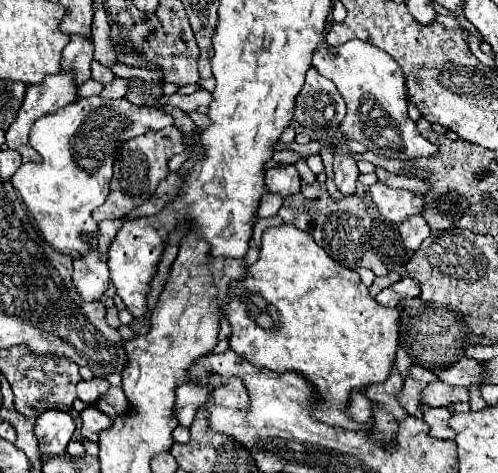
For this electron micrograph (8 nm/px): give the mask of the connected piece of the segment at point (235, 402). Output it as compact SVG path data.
M232 378L226 384L226 387L220 387L214 393L214 401L218 405L226 405L232 409L248 409L248 395L244 391L244 384L241 379Z

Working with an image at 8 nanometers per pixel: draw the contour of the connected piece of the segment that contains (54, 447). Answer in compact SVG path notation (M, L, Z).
M50 409L36 419L34 435L40 441L42 455L64 453L68 441L72 439L72 433L74 433L74 421L64 411Z

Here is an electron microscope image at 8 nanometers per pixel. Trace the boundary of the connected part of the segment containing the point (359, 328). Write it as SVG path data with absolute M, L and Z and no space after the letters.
M282 223L280 227L270 227L264 231L262 235L262 247L260 247L260 259L250 267L250 273L242 279L242 281L234 281L232 287L230 287L232 295L238 297L238 301L228 301L226 305L226 317L230 321L230 327L232 327L232 333L230 333L230 349L234 349L236 353L242 353L252 365L256 367L266 367L266 369L272 369L276 373L284 373L284 371L300 371L302 375L310 377L310 381L316 385L318 393L322 395L322 405L318 405L314 409L314 417L328 423L328 425L336 425L336 427L342 427L342 429L362 429L360 423L352 421L346 413L344 413L344 407L346 407L346 401L350 397L350 391L352 389L364 389L366 385L370 383L382 383L390 369L392 369L392 363L396 359L396 345L398 345L398 309L388 309L388 307L380 307L368 293L368 287L360 281L360 275L356 271L350 271L346 267L342 267L340 263L336 263L334 259L328 257L328 253L308 235L308 233L302 233L302 229L298 229L296 225L286 225Z

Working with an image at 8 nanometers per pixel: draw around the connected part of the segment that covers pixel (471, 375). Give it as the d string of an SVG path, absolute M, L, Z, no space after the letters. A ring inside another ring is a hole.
M462 357L448 369L432 369L432 373L436 373L436 377L446 385L460 385L460 387L468 387L470 383L480 385L482 363L470 357Z

